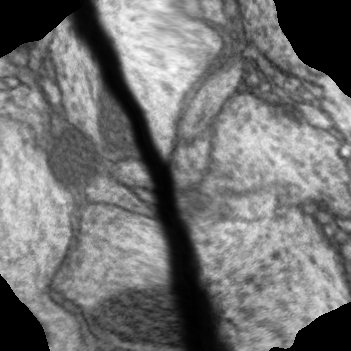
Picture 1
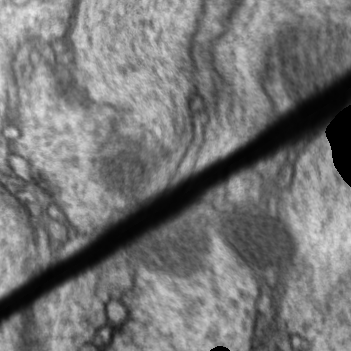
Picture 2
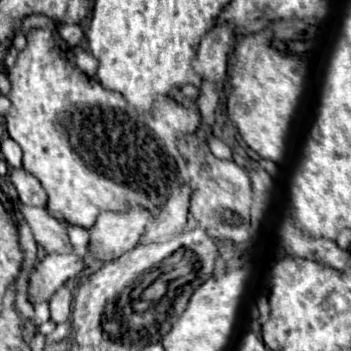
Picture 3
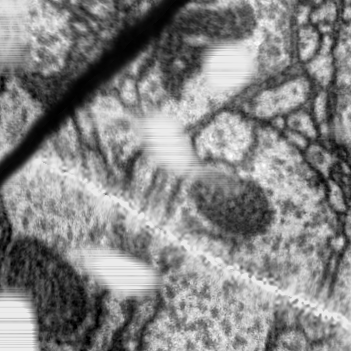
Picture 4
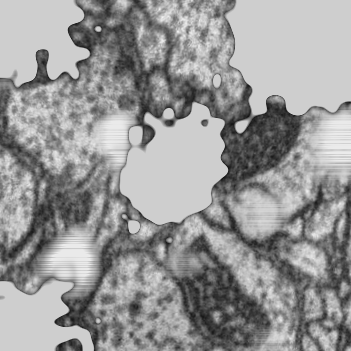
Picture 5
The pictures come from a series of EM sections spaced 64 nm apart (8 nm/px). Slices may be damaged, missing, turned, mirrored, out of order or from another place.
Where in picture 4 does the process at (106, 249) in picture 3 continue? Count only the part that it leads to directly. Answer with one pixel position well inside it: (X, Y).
(224, 137)

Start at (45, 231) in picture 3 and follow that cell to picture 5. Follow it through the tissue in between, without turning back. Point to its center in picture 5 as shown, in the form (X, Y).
(319, 226)

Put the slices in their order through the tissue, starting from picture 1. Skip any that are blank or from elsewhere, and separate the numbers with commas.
1, 2, 4, 5, 3

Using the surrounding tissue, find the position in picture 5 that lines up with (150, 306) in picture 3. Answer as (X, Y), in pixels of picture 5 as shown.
(217, 309)

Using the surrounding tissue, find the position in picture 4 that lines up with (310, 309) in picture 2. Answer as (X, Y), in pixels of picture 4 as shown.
(36, 27)

